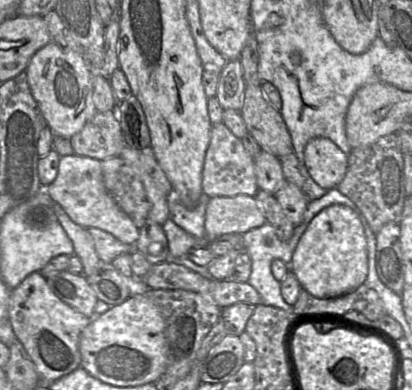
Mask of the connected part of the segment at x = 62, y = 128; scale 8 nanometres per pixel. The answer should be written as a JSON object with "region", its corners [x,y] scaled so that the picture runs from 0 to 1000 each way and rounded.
{"region":[[[126,105],[78,144],[63,187],[78,246],[133,349],[170,359],[235,290],[223,177],[192,136],[153,126]]]}

